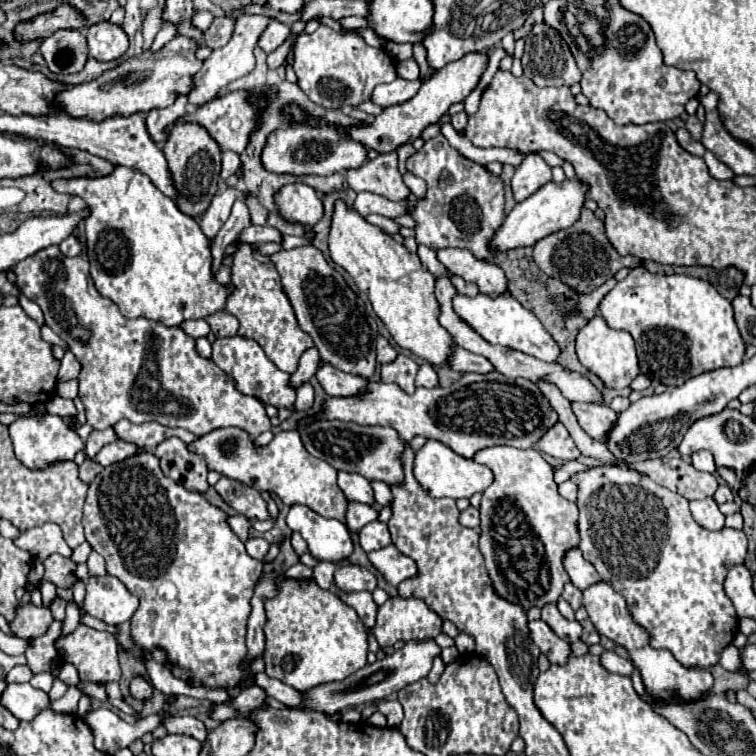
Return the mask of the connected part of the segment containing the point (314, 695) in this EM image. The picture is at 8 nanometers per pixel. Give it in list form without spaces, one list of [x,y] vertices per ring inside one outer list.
[[[433,638],[409,640],[393,656],[385,656],[383,660],[377,660],[375,664],[363,666],[361,670],[357,670],[355,674],[345,678],[345,682],[331,682],[331,684],[317,686],[313,690],[303,692],[305,700],[307,700],[307,708],[309,710],[319,710],[319,712],[325,712],[325,714],[335,714],[335,712],[339,712],[341,708],[347,708],[347,706],[357,706],[357,704],[363,704],[363,702],[383,700],[389,694],[399,692],[407,684],[413,684],[413,682],[425,678],[429,674],[431,666],[433,666],[433,660],[439,654],[441,654],[441,648],[435,644]]]

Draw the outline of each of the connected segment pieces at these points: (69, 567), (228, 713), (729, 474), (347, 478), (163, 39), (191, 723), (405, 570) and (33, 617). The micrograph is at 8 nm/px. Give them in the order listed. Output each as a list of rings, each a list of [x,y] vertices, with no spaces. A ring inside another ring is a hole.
[[[57,556],[43,562],[45,574],[43,580],[55,584],[57,588],[73,588],[73,584],[79,580],[75,576],[77,564],[73,560],[57,560]]]
[[[215,704],[215,706],[213,706],[213,712],[211,712],[211,716],[213,716],[215,720],[223,722],[223,720],[229,720],[229,718],[240,716],[240,713],[233,708],[229,708],[229,706],[221,706],[221,704]]]
[[[720,467],[717,468],[717,473],[728,483],[731,489],[737,491],[741,488],[741,480],[737,477],[734,470]]]
[[[339,472],[339,488],[343,490],[345,498],[351,502],[361,502],[361,504],[373,504],[373,488],[371,484],[361,478],[359,474],[349,474],[349,472]]]
[[[168,25],[161,28],[161,30],[155,36],[153,44],[150,48],[152,52],[160,50],[167,42],[172,40],[177,33],[177,27],[175,25]]]
[[[169,716],[165,720],[165,728],[169,730],[169,734],[185,734],[199,742],[205,742],[209,734],[205,724],[193,716]]]
[[[393,544],[375,550],[373,554],[367,554],[371,564],[385,576],[385,580],[391,586],[399,586],[403,580],[415,578],[419,574],[415,560],[401,554]]]
[[[27,604],[27,606],[19,606],[17,618],[9,626],[15,636],[33,640],[33,638],[45,634],[51,622],[53,622],[53,616],[51,616],[49,608],[45,608],[45,606],[37,608],[33,604]]]

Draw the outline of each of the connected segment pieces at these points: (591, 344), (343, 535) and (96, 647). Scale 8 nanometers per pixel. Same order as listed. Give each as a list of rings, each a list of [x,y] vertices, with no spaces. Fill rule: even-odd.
[[[601,316],[591,318],[587,326],[581,328],[581,332],[577,334],[577,358],[589,372],[601,378],[605,388],[615,388],[615,390],[627,388],[633,382],[633,378],[639,374],[639,362],[631,334],[609,328]]]
[[[291,506],[287,514],[287,526],[297,530],[307,540],[309,550],[317,560],[339,562],[353,552],[347,526],[339,520],[323,518],[307,506]]]
[[[85,624],[65,636],[57,638],[57,648],[63,648],[67,662],[75,664],[79,678],[95,684],[109,684],[121,678],[119,658],[117,658],[117,640],[109,632],[99,632]]]

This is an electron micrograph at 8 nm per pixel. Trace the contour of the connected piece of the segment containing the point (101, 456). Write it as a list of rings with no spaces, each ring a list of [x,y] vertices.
[[[115,440],[111,444],[107,444],[93,460],[99,462],[101,466],[111,466],[115,462],[121,462],[121,460],[127,460],[131,456],[135,456],[141,448],[135,446],[135,444],[129,444],[125,440]]]

